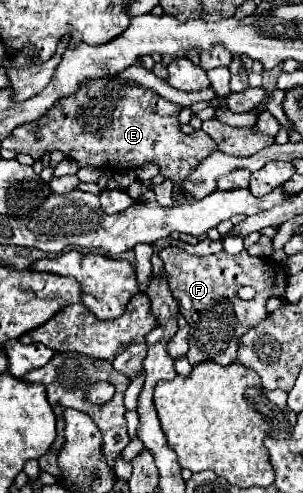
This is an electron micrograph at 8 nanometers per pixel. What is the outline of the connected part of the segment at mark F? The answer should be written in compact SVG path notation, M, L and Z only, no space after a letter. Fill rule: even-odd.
M163 248L159 252L163 260L163 270L167 274L169 288L173 298L179 302L179 312L191 326L189 332L189 352L187 358L191 364L213 360L217 364L231 364L237 356L237 344L245 330L253 328L261 318L265 318L265 300L271 296L281 298L285 294L287 272L282 264L272 258L251 258L247 250L239 254L213 254L196 256L183 248ZM243 286L255 288L253 300L241 300L237 290Z

